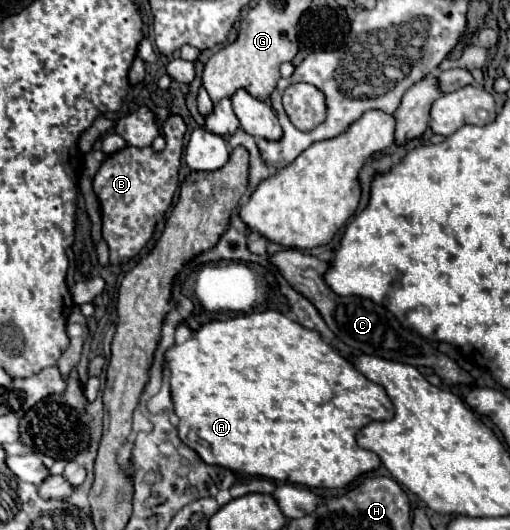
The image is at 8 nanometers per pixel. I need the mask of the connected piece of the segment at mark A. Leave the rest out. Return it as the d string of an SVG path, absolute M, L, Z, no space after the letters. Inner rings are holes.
M263 311L263 313L251 313L251 315L237 315L231 317L227 321L213 321L203 325L199 331L195 331L195 335L181 343L181 345L173 345L167 353L165 353L167 365L171 369L171 397L173 397L173 411L179 417L179 439L183 443L187 443L191 449L195 449L201 459L209 465L221 465L227 467L235 473L247 473L247 475L255 475L255 477L265 477L271 481L287 481L287 483L297 483L297 485L305 485L311 489L323 489L323 491L331 491L331 489L345 489L347 485L351 485L359 475L371 473L375 469L379 469L381 461L373 451L365 451L357 445L357 433L363 429L363 425L367 425L369 421L385 421L393 417L393 403L389 401L385 389L377 383L371 383L369 379L365 379L347 359L343 359L339 355L337 349L333 349L331 345L327 345L321 337L319 331L315 329L307 329L301 323L289 319L287 315L279 313L279 311ZM195 429L201 441L191 441L187 435L189 431Z

